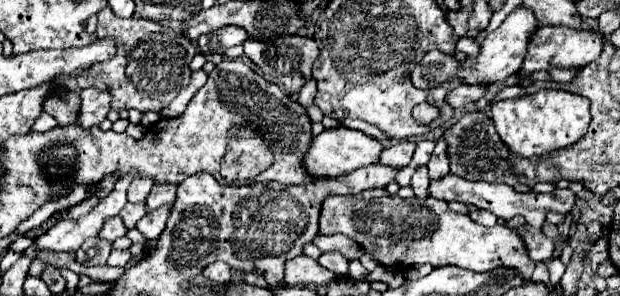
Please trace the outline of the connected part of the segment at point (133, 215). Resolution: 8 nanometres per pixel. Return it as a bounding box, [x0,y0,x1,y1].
[120,202,146,228]

